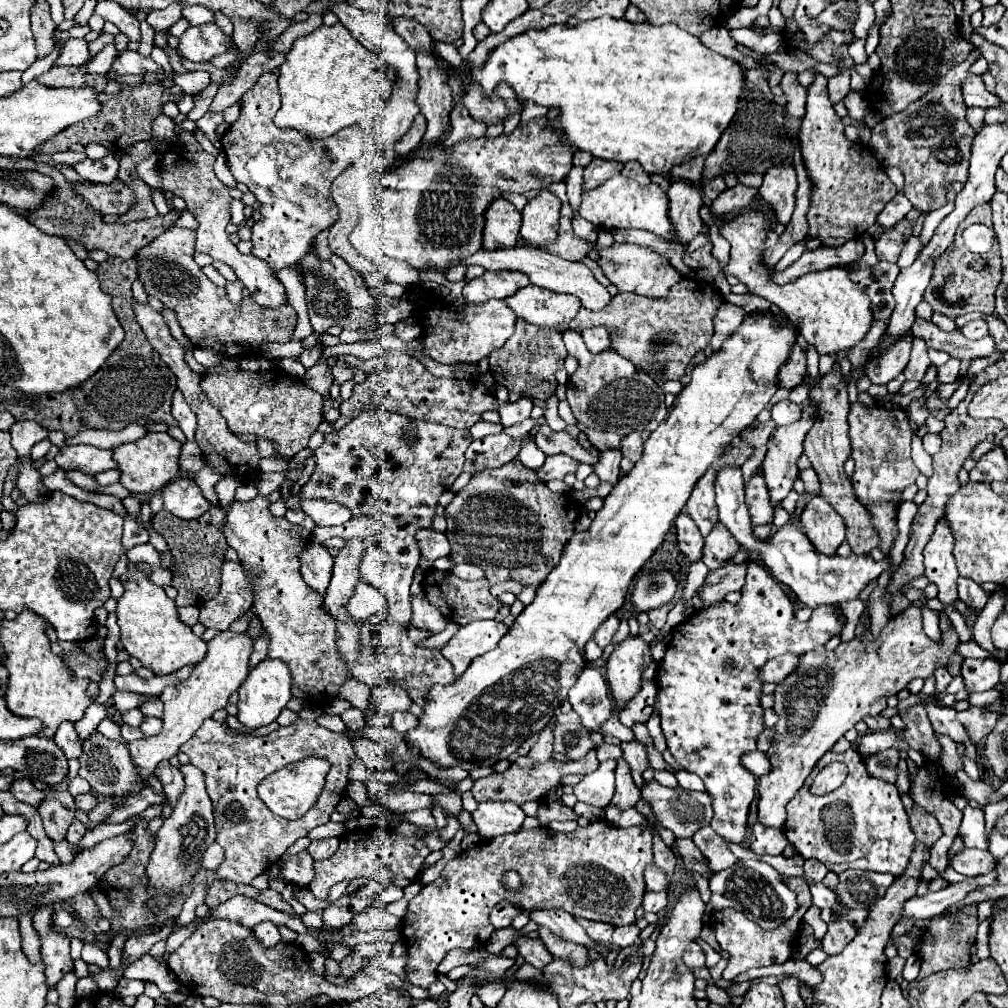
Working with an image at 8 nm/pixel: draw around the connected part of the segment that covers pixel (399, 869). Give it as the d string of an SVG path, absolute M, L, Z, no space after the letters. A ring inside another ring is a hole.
M357 829L355 833L343 835L339 849L323 861L315 861L315 877L309 883L311 893L317 899L327 899L329 889L341 879L341 881L351 881L355 877L367 877L375 879L383 885L395 885L395 887L407 887L423 867L423 859L429 855L429 849L425 843L415 841L415 839L405 839L391 835L383 829ZM341 873L341 877L339 877Z

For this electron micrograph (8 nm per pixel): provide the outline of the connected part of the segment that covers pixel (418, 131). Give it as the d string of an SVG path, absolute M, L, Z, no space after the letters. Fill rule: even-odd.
M419 113L415 117L415 121L413 121L413 127L395 143L395 151L399 155L403 155L403 157L409 155L409 153L413 153L419 147L423 133L425 133L425 117Z

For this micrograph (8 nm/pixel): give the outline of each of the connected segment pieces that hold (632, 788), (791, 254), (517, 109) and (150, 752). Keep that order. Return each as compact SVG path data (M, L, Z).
M623 757L617 759L615 777L617 786L609 805L620 809L635 807L635 803L639 801L639 789L635 785L635 781L633 781L633 777L629 773L629 765L627 765L627 761Z
M807 236L802 241L795 243L776 264L777 272L784 271L789 265L794 263L805 251L806 244L811 238Z
M503 83L497 87L493 97L485 99L479 85L471 85L463 97L463 105L467 107L471 117L483 121L485 125L503 123L511 113L521 113L521 105L515 101L515 93Z
M245 631L245 633L217 633L209 643L205 659L191 671L191 677L183 681L181 685L167 687L161 693L161 701L165 705L165 715L163 715L163 729L153 735L145 737L141 741L131 741L127 743L127 749L131 753L131 759L137 767L137 773L141 779L145 779L153 769L157 767L159 761L171 759L173 755L179 753L179 747L201 727L205 719L209 719L217 709L223 709L227 705L227 699L231 697L233 691L241 687L241 683L247 679L249 673L249 657L253 653L255 639Z

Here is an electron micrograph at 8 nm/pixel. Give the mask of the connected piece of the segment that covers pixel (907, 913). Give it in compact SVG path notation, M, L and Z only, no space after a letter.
M995 871L979 877L967 877L961 883L949 883L945 889L937 893L927 893L925 897L911 897L909 901L905 901L905 907L901 909L901 919L911 919L913 923L917 923L941 915L947 907L963 901L969 891L983 885L995 885L995 877Z

